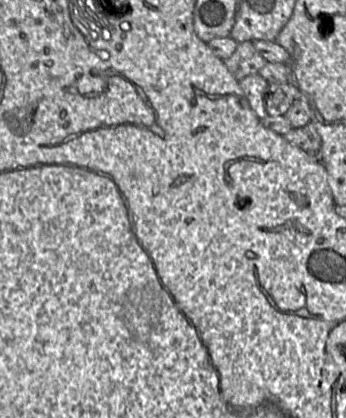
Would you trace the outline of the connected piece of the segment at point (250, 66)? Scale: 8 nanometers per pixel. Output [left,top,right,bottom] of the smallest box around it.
[223,41,267,81]

